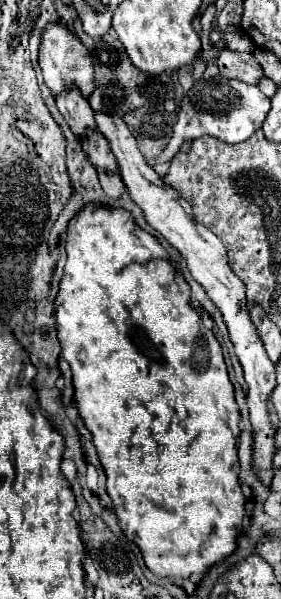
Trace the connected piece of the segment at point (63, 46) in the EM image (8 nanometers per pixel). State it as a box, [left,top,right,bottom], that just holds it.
[38,23,96,99]

